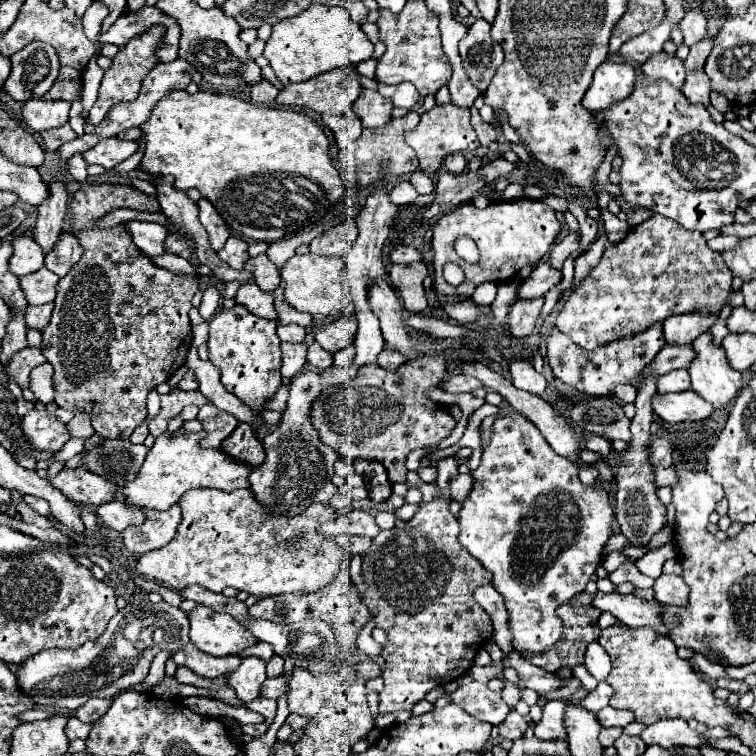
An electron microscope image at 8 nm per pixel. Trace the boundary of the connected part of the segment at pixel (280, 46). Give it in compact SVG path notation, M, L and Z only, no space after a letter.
M310 5L300 15L278 21L272 27L272 35L266 41L264 57L270 61L276 77L282 85L308 81L320 73L326 73L344 65L358 65L370 59L374 45L368 41L366 33L348 17L342 7Z

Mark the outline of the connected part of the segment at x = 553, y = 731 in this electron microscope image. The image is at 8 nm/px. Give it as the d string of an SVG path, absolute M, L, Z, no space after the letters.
M548 701L542 707L542 721L536 723L534 735L542 741L568 741L564 715L566 715L566 703Z

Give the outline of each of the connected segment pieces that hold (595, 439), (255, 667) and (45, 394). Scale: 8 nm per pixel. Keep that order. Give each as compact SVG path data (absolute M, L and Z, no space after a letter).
M592 435L592 437L588 439L588 443L586 443L586 449L596 451L596 453L600 453L602 457L608 457L610 451L612 451L612 443L610 443L608 439L600 437L600 435Z
M258 657L242 659L242 665L228 675L228 685L240 699L252 701L260 695L260 687L266 681L266 663Z
M48 363L32 369L32 373L30 373L30 391L42 403L54 401L54 379L52 377L54 377L54 371Z

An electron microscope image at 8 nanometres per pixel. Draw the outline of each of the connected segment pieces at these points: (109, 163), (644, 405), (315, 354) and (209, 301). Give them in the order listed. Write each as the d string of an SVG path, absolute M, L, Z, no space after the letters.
M110 137L102 139L98 145L88 149L84 153L84 159L86 163L98 163L104 169L112 169L124 159L128 159L132 153L136 153L136 149L138 149L136 141L122 141L118 137Z
M656 375L644 377L642 385L638 387L638 397L634 401L636 407L636 417L632 419L630 431L632 431L632 443L624 453L622 467L618 469L616 481L618 481L618 497L616 497L616 515L618 523L622 529L622 535L632 541L632 545L648 545L650 537L660 531L666 525L666 507L664 503L656 497L656 487L654 487L654 467L648 463L648 443L650 443L650 425L652 425L652 397L656 393Z
M310 343L306 359L316 369L328 369L332 365L332 355L328 351L324 351L318 343Z
M210 285L208 289L204 289L204 297L202 297L202 303L200 303L200 315L204 317L204 321L212 319L212 315L218 311L220 297L222 297L222 291L218 287Z

